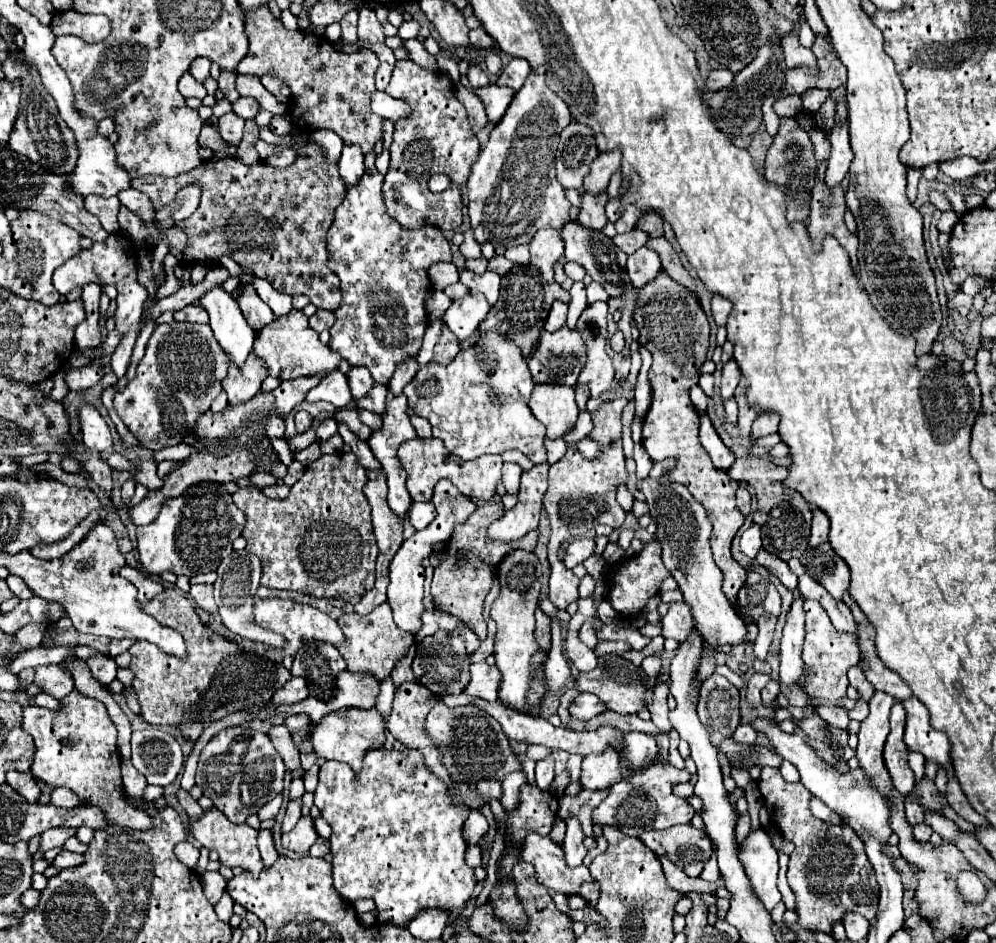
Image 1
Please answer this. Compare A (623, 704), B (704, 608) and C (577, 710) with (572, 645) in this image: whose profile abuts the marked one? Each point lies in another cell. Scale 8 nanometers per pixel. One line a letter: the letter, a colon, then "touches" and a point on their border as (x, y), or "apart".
A: touches (593, 669)
B: apart
C: apart

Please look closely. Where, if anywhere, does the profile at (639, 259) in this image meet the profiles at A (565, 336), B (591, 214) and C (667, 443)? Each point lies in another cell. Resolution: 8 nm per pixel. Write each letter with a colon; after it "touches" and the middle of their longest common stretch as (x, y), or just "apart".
A: apart
B: apart
C: touches (649, 282)

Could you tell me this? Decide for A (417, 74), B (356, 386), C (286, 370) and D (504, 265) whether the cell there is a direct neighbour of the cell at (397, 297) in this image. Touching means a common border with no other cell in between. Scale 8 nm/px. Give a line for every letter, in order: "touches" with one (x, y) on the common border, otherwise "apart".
A: touches (397, 221)
B: touches (367, 370)
C: touches (334, 351)
D: apart

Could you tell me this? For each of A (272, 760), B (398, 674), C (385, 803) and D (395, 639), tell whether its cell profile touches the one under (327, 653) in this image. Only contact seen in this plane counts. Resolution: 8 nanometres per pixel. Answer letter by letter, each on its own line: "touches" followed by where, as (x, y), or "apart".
A: apart
B: apart
C: apart
D: touches (343, 658)

